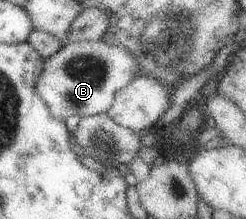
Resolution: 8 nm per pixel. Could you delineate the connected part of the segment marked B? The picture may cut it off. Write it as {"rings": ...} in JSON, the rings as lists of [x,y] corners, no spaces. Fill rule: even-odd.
{"rings":[[[68,40],[58,53],[45,60],[35,88],[51,114],[64,121],[74,114],[84,117],[106,113],[114,101],[113,95],[138,74],[137,60],[121,45],[110,45],[101,40]]]}

